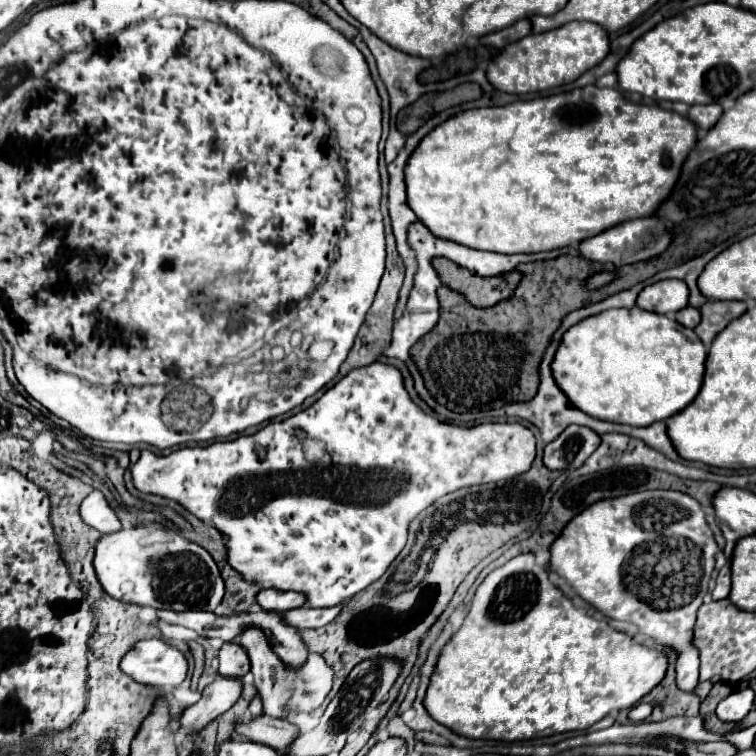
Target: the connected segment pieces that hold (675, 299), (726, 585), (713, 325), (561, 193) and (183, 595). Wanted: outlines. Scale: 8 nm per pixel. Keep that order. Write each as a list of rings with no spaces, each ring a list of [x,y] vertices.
[[[666,279],[644,287],[638,295],[636,305],[652,313],[676,313],[688,305],[688,287],[684,281]]]
[[[728,565],[724,569],[720,569],[718,577],[716,577],[716,585],[712,589],[712,599],[726,599],[730,593],[730,569]]]
[[[706,301],[700,307],[702,313],[702,321],[700,325],[694,329],[700,337],[700,341],[704,343],[704,347],[708,349],[712,339],[736,317],[740,317],[744,311],[748,309],[748,305],[744,301]]]
[[[586,85],[580,89],[564,91],[558,95],[534,99],[534,101],[516,101],[504,107],[486,107],[486,109],[470,109],[460,111],[454,117],[440,123],[424,141],[420,141],[420,147],[414,149],[412,157],[408,159],[408,165],[404,169],[406,175],[406,195],[408,205],[416,213],[416,217],[428,227],[428,231],[434,237],[456,241],[458,245],[468,245],[470,249],[480,251],[494,251],[494,253],[536,253],[536,251],[552,251],[568,245],[578,245],[580,241],[598,235],[626,219],[638,219],[646,217],[652,211],[658,209],[658,205],[668,197],[672,185],[678,179],[680,167],[686,159],[686,155],[692,151],[696,143],[696,127],[686,117],[660,109],[658,105],[636,105],[624,99],[624,95],[618,89],[600,89],[594,85]]]
[[[156,523],[102,535],[96,545],[94,569],[104,591],[134,605],[172,611],[216,611],[224,597],[224,581],[212,557],[200,545],[186,541],[178,531]]]

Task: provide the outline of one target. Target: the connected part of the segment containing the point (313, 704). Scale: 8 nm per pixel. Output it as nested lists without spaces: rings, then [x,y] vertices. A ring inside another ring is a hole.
[[[252,625],[252,627],[244,629],[238,635],[236,643],[240,647],[244,647],[244,651],[250,657],[252,673],[254,673],[254,683],[256,683],[256,689],[258,689],[258,693],[262,697],[264,713],[266,715],[272,715],[272,717],[290,717],[294,713],[310,713],[312,709],[316,709],[316,707],[322,705],[322,701],[326,699],[328,691],[332,689],[332,669],[316,653],[310,653],[306,665],[302,669],[298,669],[296,673],[292,673],[276,657],[276,653],[268,645],[268,639],[266,639],[266,635],[264,635],[264,631],[260,627]]]

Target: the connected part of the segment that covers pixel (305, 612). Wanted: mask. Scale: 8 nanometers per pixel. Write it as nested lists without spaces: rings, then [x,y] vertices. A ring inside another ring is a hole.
[[[340,605],[332,607],[332,609],[308,609],[308,607],[300,607],[300,609],[292,609],[284,613],[284,621],[288,621],[288,625],[296,627],[296,629],[316,629],[316,627],[324,627],[326,623],[330,623],[338,613],[340,613]]]

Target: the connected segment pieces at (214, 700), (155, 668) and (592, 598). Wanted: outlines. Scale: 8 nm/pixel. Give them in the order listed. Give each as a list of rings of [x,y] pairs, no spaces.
[[[222,677],[210,683],[204,689],[202,699],[182,713],[180,725],[190,727],[190,733],[200,733],[208,723],[212,723],[218,715],[228,711],[238,701],[240,691],[242,683],[238,679]]]
[[[156,637],[138,641],[130,653],[122,657],[120,667],[134,681],[160,689],[178,687],[188,673],[184,655]]]
[[[640,491],[598,501],[578,513],[550,547],[550,569],[566,579],[588,605],[600,609],[606,617],[634,623],[642,635],[674,649],[678,655],[676,683],[682,691],[694,691],[700,667],[698,649],[694,645],[694,623],[708,593],[716,553],[718,545],[696,499],[680,491]]]

